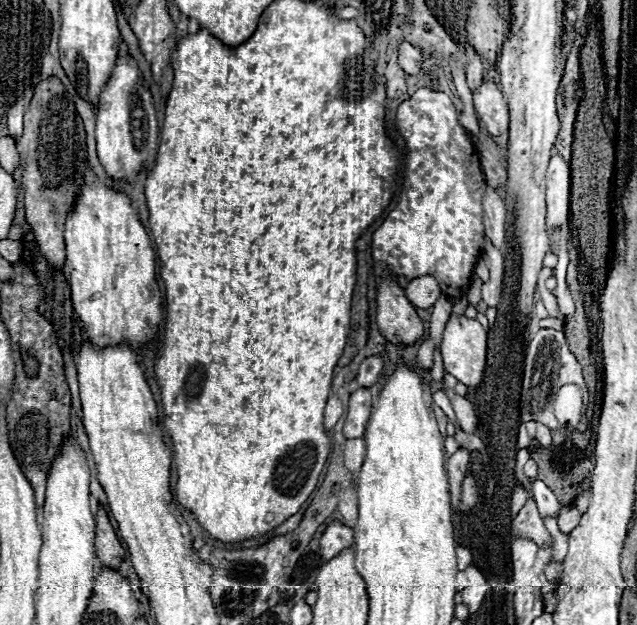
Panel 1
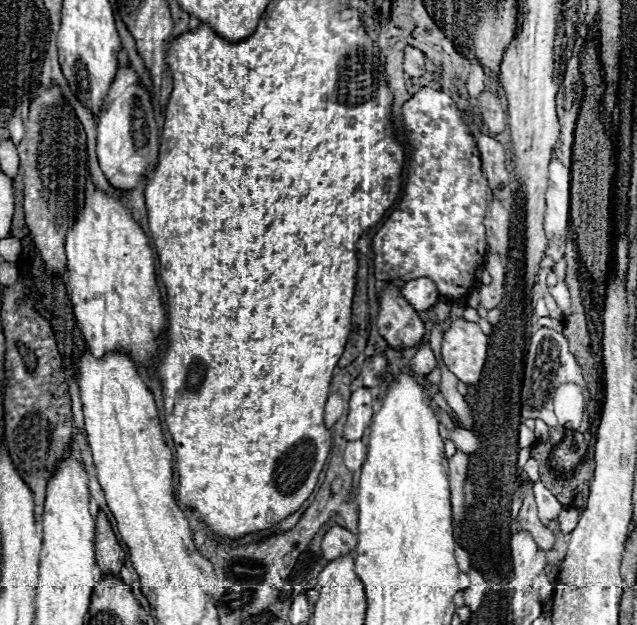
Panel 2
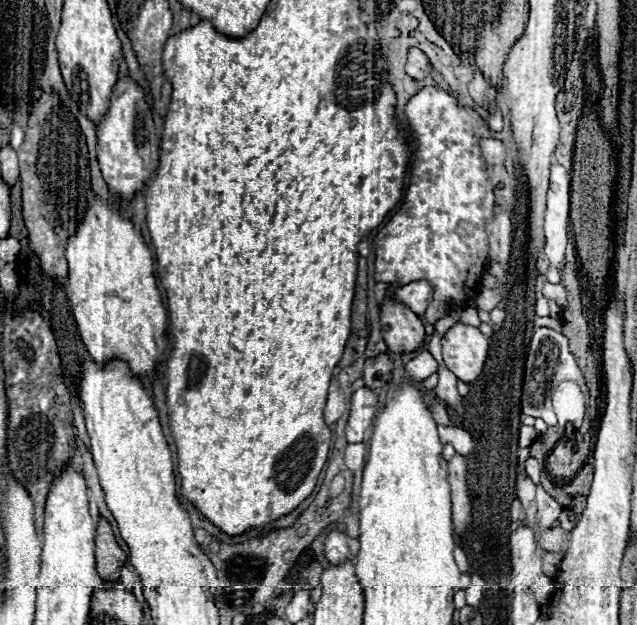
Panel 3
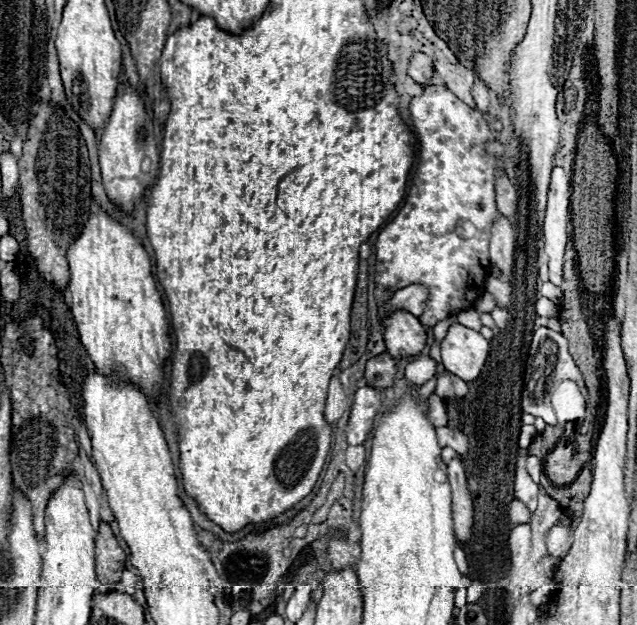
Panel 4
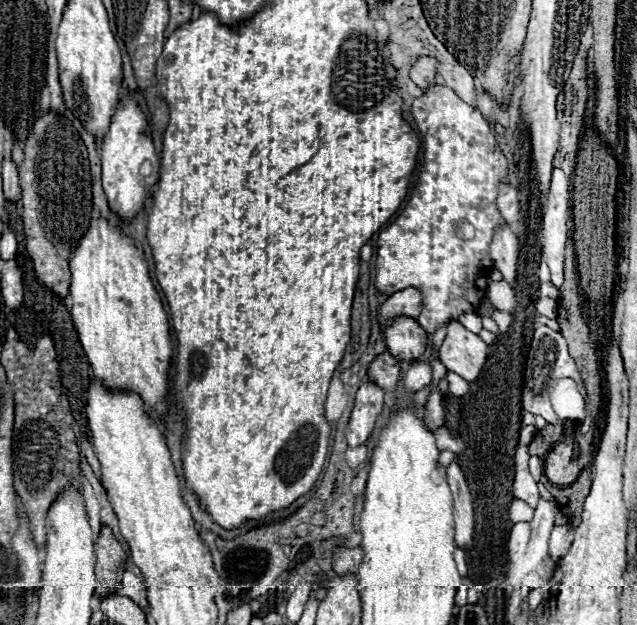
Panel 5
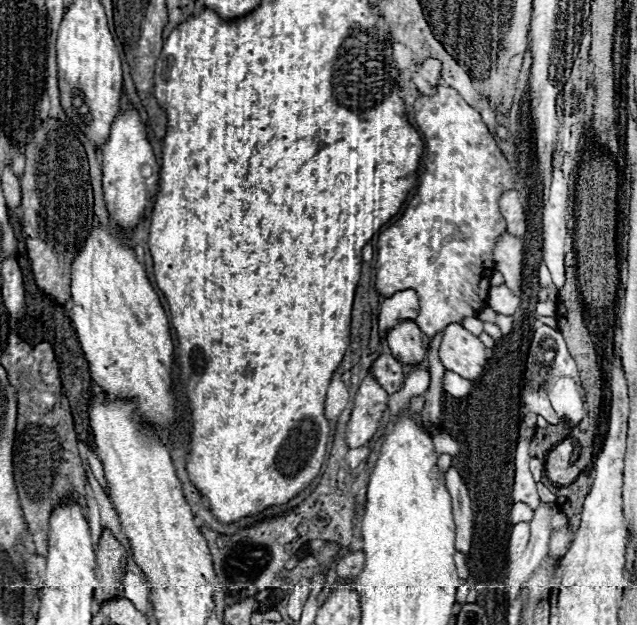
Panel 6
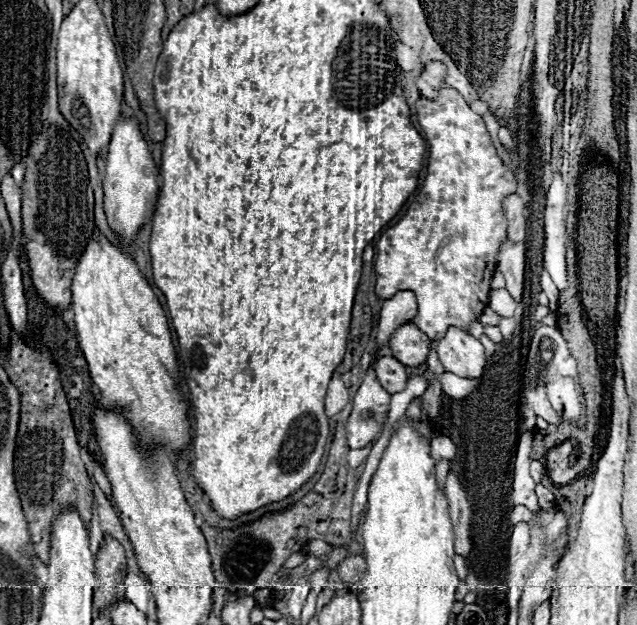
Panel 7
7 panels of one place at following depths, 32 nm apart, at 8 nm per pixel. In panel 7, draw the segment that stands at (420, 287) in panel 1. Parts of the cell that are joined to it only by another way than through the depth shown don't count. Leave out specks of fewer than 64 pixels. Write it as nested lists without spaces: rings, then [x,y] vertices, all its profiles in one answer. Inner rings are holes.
[[[410,290],[398,292],[394,294],[390,300],[382,302],[382,310],[380,310],[380,322],[378,322],[378,348],[386,346],[390,340],[390,334],[400,326],[406,324],[408,320],[412,320],[418,312],[418,304],[416,304],[416,296]]]

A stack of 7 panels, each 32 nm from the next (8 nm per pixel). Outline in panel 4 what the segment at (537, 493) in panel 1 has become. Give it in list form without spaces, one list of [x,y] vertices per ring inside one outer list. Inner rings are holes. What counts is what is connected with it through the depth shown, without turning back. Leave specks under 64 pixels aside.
[[[540,492],[538,494],[538,508],[532,518],[532,560],[534,562],[538,562],[546,556],[546,546],[544,546],[546,532],[558,524],[560,514],[562,514],[562,506],[554,498],[550,498],[548,494]]]

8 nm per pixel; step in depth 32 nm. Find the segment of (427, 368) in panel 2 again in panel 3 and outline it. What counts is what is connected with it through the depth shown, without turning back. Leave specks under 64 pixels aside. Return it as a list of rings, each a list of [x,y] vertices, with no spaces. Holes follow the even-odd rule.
[[[422,348],[420,352],[416,352],[416,356],[406,364],[406,374],[416,382],[426,380],[436,370],[438,370],[438,362],[432,358],[428,348]]]

